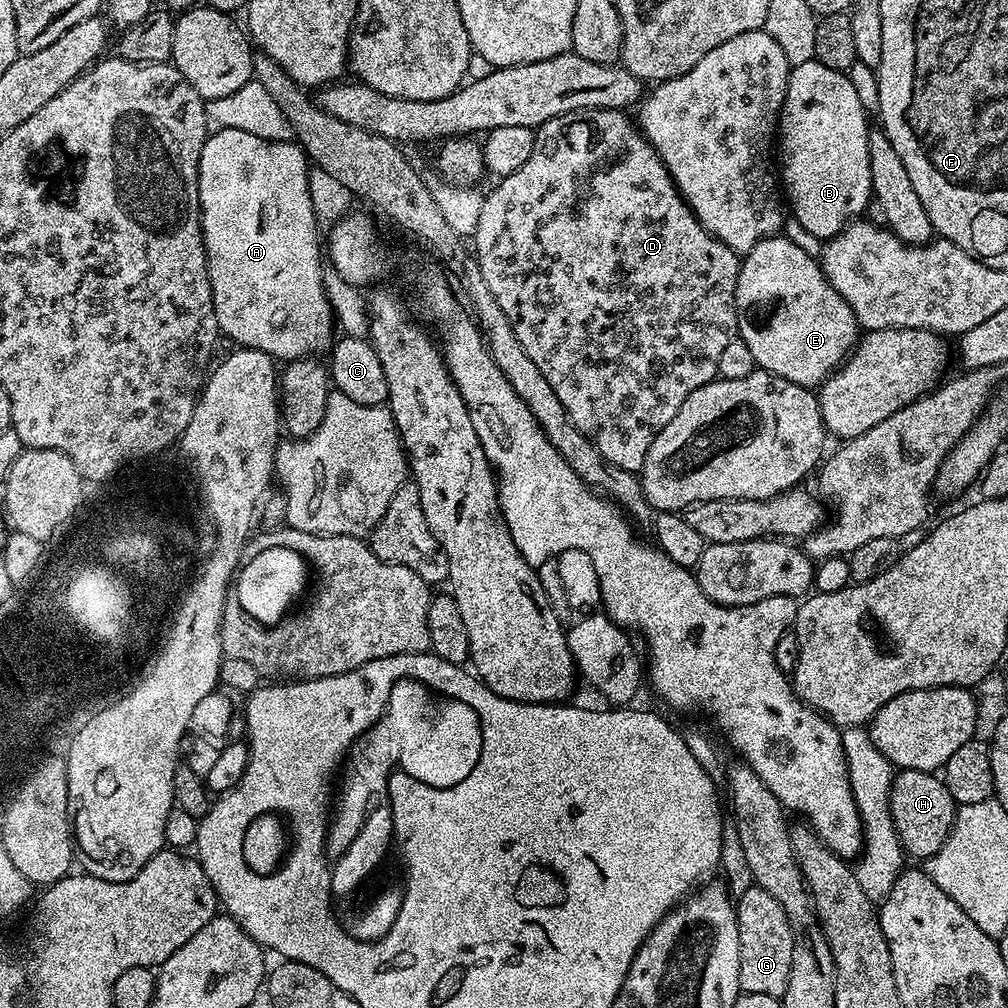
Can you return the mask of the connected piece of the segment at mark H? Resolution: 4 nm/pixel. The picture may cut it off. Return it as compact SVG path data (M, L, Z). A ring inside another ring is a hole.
M909 768L897 771L892 777L890 814L905 853L916 862L926 862L946 842L956 820L957 802L946 790L939 775Z

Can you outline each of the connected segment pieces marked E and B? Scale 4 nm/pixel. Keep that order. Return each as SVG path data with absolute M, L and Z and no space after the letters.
M783 234L767 236L743 257L736 283L736 313L738 338L746 342L754 354L757 369L786 378L795 384L819 386L848 359L858 339L854 310L846 306L846 298L830 286L817 257L790 242Z
M815 58L795 65L788 74L788 89L784 109L778 125L778 171L786 193L790 212L802 226L819 240L827 242L847 228L857 218L863 217L868 203L873 203L870 176L870 142L868 116L864 113L864 100L852 85L851 75L830 70Z

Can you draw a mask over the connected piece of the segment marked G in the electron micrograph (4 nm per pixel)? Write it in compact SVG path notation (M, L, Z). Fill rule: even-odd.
M755 886L743 892L735 905L740 947L738 982L741 993L783 997L790 982L790 962L794 958L794 934L790 918L786 918L786 910L782 910L782 906L778 906L778 901L770 898L766 890Z

